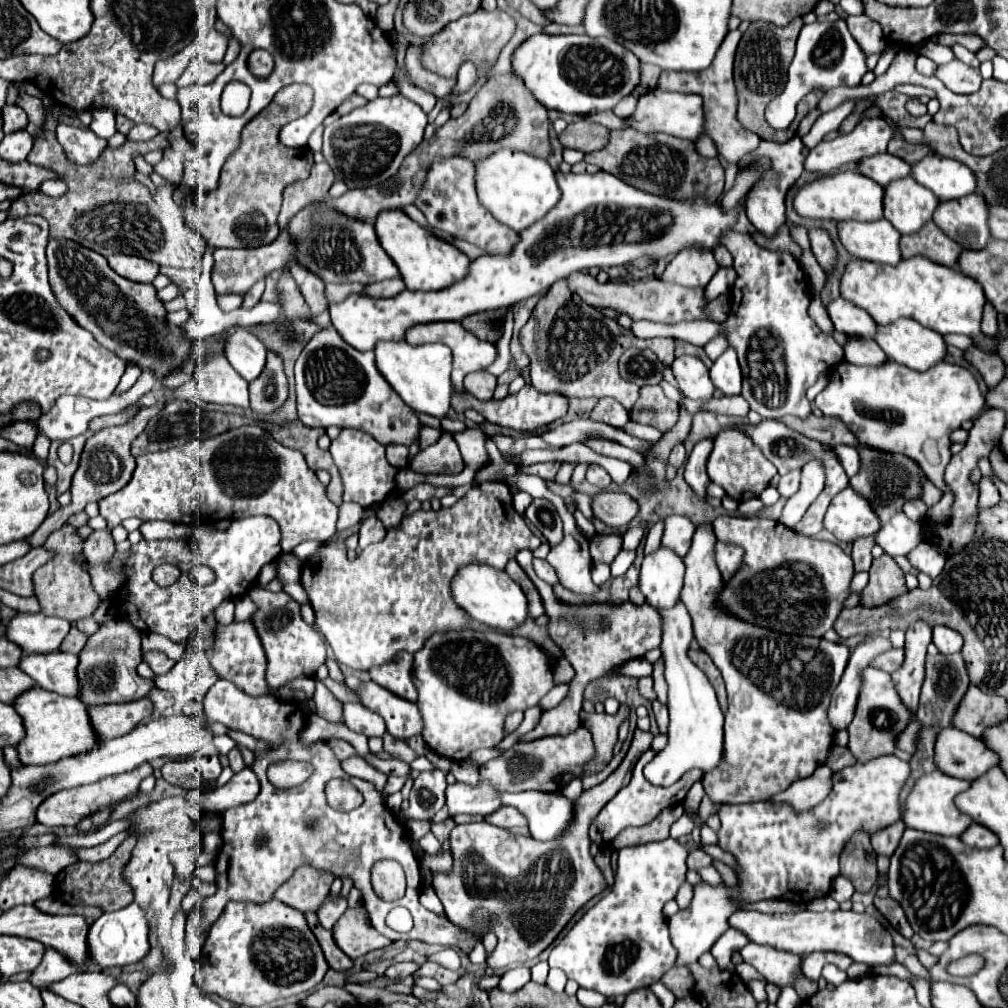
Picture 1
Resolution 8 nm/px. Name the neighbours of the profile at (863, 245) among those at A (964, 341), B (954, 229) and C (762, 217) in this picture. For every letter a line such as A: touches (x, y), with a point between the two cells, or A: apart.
A: apart
B: apart
C: apart

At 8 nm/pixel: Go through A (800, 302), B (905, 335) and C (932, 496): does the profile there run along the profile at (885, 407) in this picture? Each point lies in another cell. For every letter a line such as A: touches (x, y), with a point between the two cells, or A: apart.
A: touches (834, 365)
B: touches (912, 368)
C: touches (937, 488)

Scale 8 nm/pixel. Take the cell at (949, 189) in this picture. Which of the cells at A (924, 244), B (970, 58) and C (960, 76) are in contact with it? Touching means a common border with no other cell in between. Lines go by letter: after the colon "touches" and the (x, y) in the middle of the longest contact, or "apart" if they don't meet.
A: apart
B: apart
C: apart

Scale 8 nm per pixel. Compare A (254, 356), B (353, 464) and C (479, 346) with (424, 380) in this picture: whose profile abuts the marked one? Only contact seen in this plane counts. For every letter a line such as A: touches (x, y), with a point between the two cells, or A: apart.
A: apart
B: apart
C: touches (443, 344)

